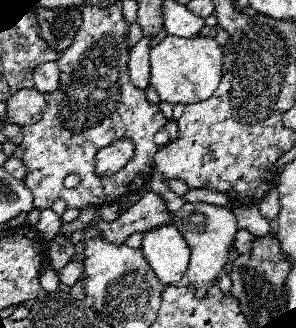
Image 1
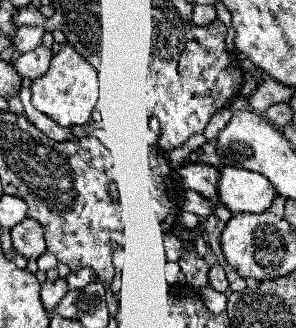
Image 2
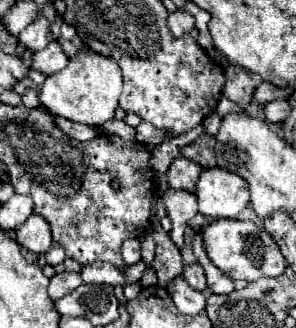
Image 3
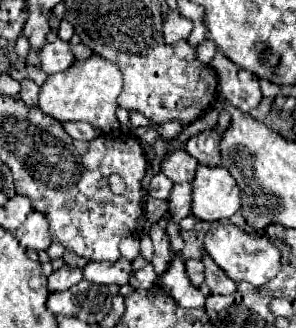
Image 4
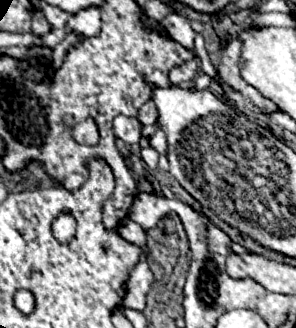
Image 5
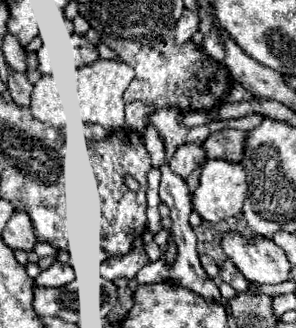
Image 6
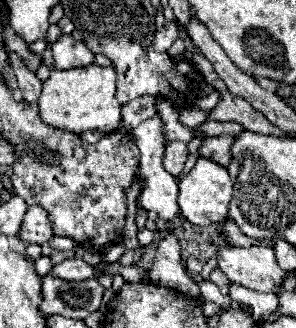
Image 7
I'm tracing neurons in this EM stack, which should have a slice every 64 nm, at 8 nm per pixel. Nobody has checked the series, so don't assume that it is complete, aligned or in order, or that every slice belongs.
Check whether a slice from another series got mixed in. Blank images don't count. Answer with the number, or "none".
5

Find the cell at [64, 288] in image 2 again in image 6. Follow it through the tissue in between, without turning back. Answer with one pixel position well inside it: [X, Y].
[60, 274]

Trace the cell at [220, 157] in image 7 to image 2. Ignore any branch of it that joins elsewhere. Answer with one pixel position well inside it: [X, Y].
[210, 155]

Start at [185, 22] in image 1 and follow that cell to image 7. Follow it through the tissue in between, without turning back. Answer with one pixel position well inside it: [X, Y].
[68, 54]

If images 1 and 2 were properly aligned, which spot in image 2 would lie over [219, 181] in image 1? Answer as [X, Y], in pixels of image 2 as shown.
[207, 111]

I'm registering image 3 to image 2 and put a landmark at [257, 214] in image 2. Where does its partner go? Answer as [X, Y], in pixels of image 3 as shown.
[238, 217]

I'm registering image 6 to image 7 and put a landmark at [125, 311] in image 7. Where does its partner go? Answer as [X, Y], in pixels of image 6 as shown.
[138, 308]

